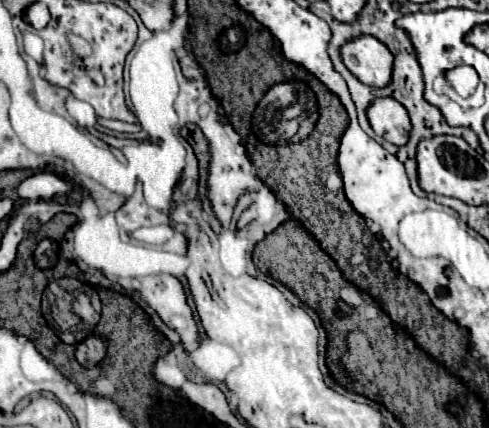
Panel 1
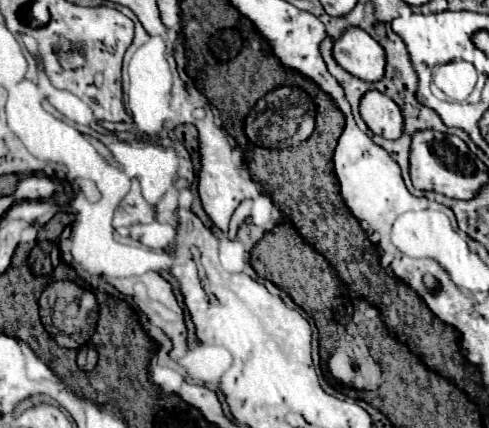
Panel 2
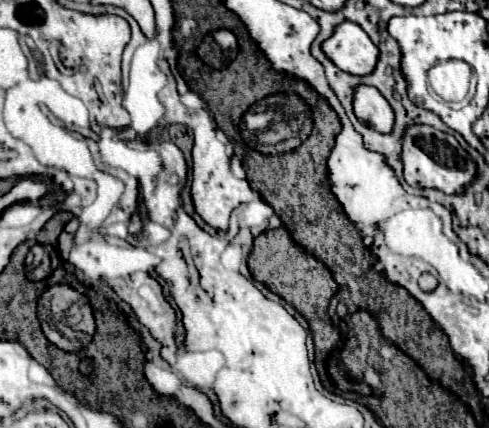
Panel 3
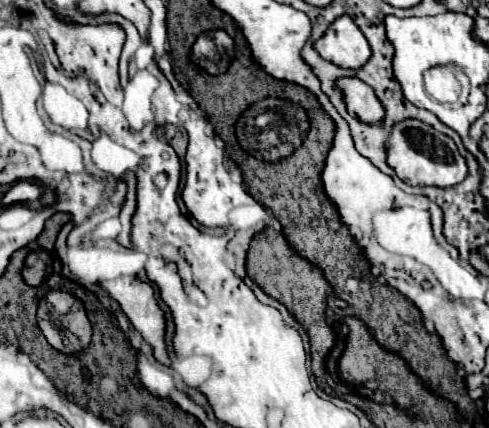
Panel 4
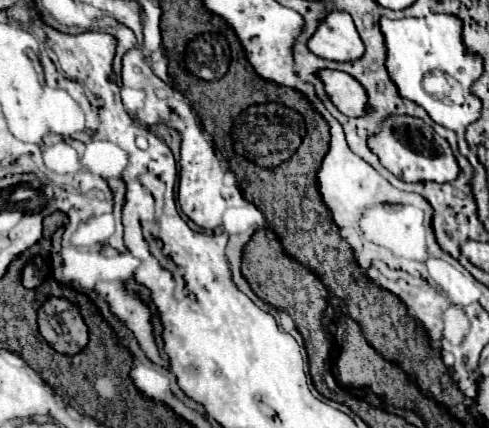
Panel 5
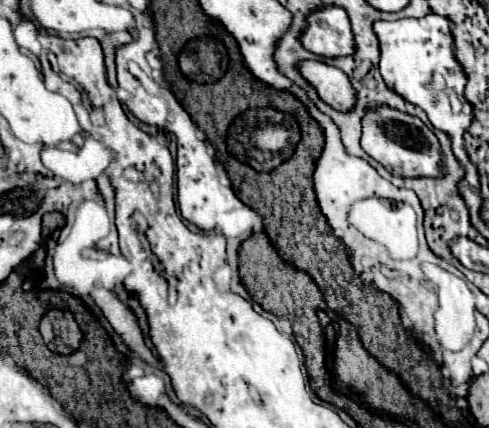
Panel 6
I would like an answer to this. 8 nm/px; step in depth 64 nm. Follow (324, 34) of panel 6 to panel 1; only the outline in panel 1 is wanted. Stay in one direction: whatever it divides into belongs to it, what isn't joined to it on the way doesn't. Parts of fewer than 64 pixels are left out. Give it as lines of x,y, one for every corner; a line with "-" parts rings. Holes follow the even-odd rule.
360,34
340,48
344,66
368,86
386,86
392,76
392,54
372,36

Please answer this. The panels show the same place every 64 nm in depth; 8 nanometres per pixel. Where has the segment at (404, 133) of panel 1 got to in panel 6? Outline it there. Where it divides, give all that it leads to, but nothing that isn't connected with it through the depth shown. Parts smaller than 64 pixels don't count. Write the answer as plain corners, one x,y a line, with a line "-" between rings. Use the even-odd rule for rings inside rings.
302,60
296,64
296,68
300,76
314,86
320,100
330,104
334,110
346,112
356,104
356,92
352,84
338,68
328,66
320,60

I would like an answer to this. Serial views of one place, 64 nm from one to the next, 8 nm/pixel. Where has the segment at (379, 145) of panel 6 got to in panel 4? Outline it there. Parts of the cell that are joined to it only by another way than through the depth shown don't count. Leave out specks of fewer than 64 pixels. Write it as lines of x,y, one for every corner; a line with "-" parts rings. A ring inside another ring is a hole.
420,120
396,122
388,138
388,166
394,168
396,176
412,186
440,186
450,188
462,182
468,174
466,160
458,154
456,144
446,136
436,132
432,126

